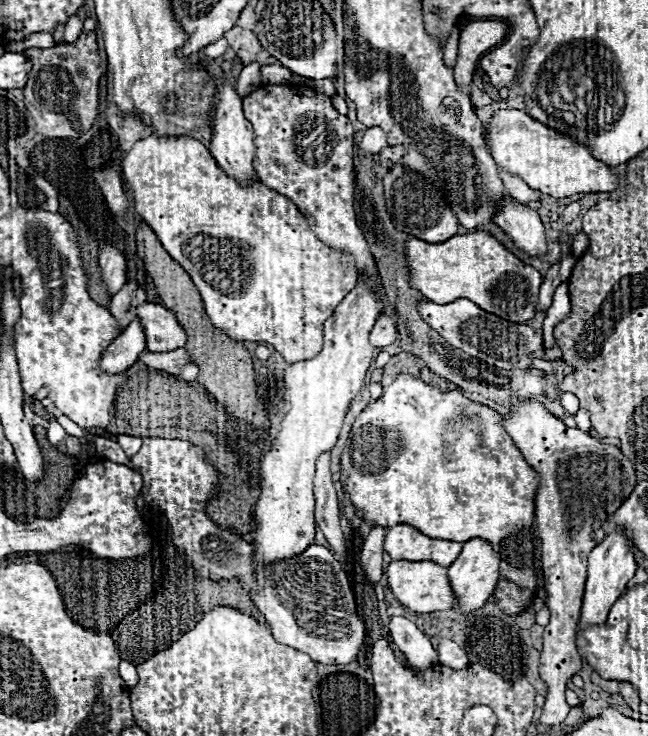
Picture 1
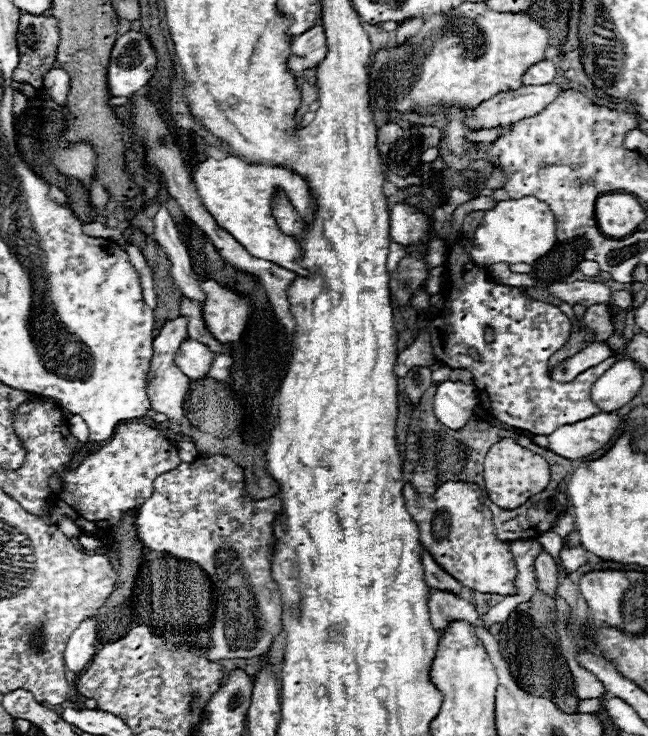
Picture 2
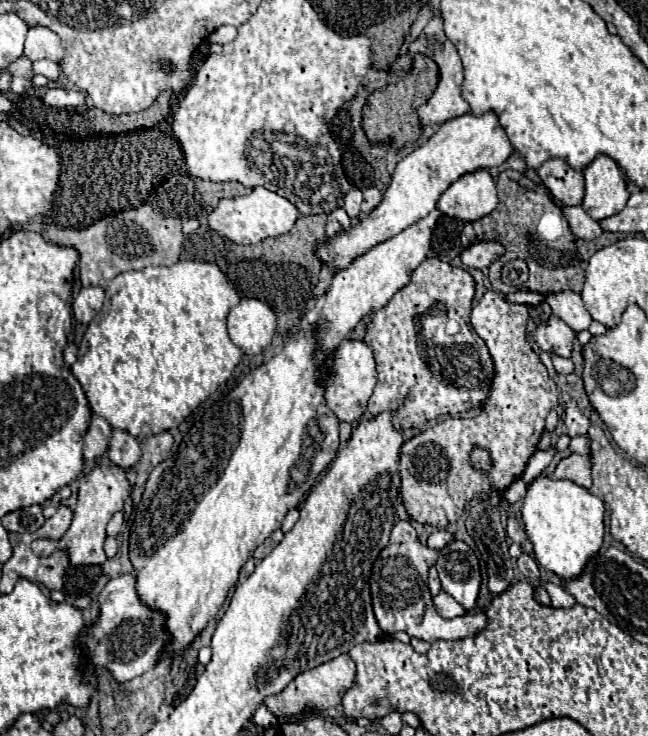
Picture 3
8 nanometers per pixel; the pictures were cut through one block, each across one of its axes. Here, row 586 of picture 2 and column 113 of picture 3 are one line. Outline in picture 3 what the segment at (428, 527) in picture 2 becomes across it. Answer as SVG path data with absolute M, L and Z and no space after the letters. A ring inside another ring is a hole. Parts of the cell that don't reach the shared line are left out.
M96 464L94 470L88 476L80 478L80 492L78 492L78 502L74 508L74 518L72 524L68 528L68 532L64 532L64 536L60 540L44 540L38 538L32 542L32 552L36 556L50 556L52 552L62 550L68 556L70 566L88 566L88 564L104 564L106 562L106 554L102 550L104 538L106 538L106 524L112 518L114 512L122 510L124 500L130 494L130 480L126 476L126 472L118 466L104 466L104 464Z

